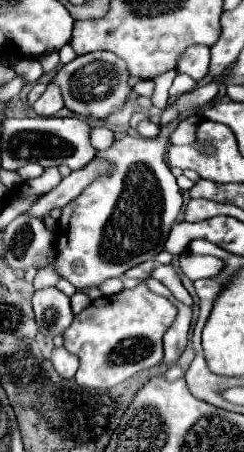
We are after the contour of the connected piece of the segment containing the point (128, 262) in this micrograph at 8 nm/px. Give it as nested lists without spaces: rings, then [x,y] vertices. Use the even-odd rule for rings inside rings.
[[[211,81],[191,93],[185,93],[175,101],[179,117],[161,129],[159,137],[123,137],[117,139],[111,149],[98,151],[97,157],[113,161],[115,173],[93,181],[75,201],[69,201],[61,209],[57,227],[57,271],[63,279],[71,281],[77,289],[91,289],[101,285],[109,277],[121,277],[127,269],[153,259],[165,249],[169,231],[181,211],[181,189],[169,167],[163,161],[167,139],[181,119],[193,109],[209,103],[219,91],[219,83]]]

